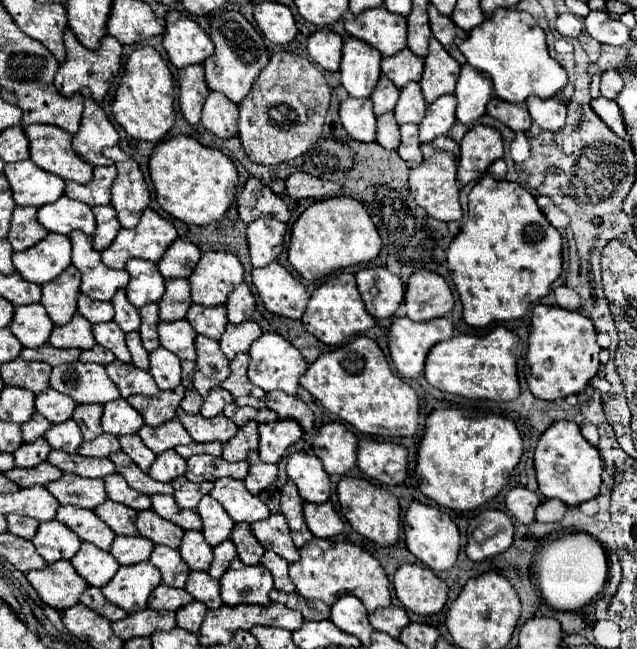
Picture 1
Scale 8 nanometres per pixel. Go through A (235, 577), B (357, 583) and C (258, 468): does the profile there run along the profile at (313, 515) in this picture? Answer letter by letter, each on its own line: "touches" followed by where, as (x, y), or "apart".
A: apart
B: touches (322, 538)
C: apart

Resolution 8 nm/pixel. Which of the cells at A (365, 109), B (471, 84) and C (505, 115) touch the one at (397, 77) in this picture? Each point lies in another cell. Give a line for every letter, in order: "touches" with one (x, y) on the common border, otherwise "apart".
A: apart
B: apart
C: apart

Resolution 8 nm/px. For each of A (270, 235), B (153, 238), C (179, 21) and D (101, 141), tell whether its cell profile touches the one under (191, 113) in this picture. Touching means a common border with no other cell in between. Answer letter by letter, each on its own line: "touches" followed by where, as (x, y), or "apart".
A: apart
B: apart
C: touches (189, 64)
D: apart

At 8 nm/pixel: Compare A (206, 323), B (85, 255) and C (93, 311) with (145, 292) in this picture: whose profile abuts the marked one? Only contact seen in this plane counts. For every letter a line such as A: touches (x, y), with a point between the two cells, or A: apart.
A: apart
B: touches (129, 277)
C: apart

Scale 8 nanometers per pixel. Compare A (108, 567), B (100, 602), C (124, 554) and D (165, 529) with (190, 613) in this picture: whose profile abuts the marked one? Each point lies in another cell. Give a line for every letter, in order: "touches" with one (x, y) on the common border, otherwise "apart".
A: apart
B: apart
C: apart
D: apart

